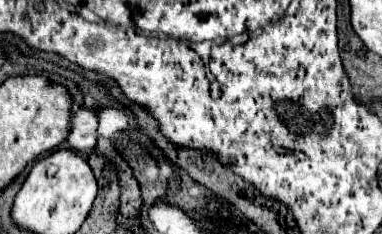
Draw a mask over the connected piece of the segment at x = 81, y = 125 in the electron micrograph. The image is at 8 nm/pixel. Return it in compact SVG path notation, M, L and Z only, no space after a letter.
M85 105L71 117L67 143L75 151L93 149L97 143L97 115L89 111Z

